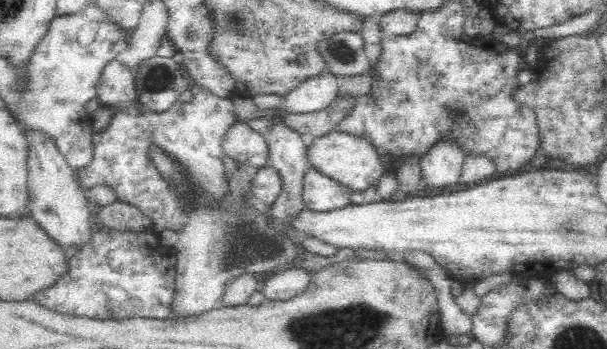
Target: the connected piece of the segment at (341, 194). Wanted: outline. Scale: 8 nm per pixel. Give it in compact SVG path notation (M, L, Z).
M309 168L304 176L301 196L304 207L325 212L351 204L353 193L344 184Z

